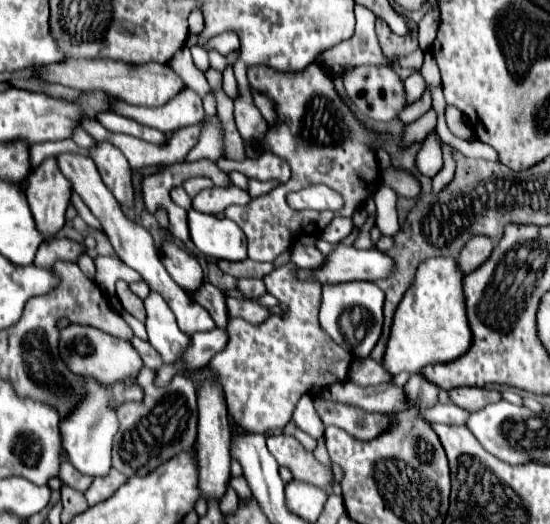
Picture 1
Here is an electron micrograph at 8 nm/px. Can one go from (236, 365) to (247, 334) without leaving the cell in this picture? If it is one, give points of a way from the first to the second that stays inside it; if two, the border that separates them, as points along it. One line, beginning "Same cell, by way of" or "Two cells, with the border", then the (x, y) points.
Same cell, by way of (243, 350)

